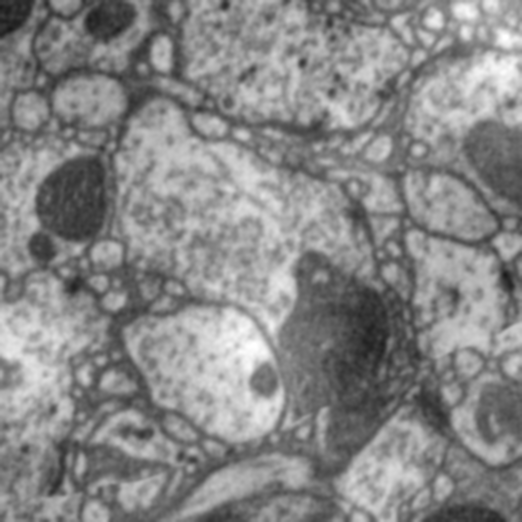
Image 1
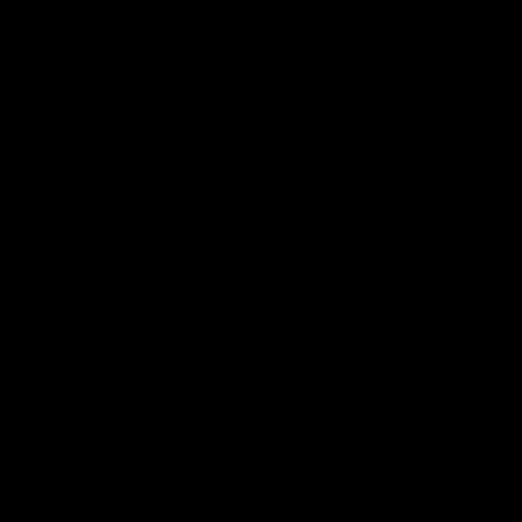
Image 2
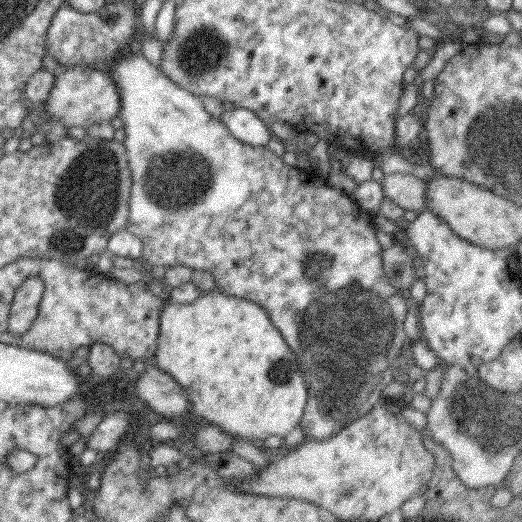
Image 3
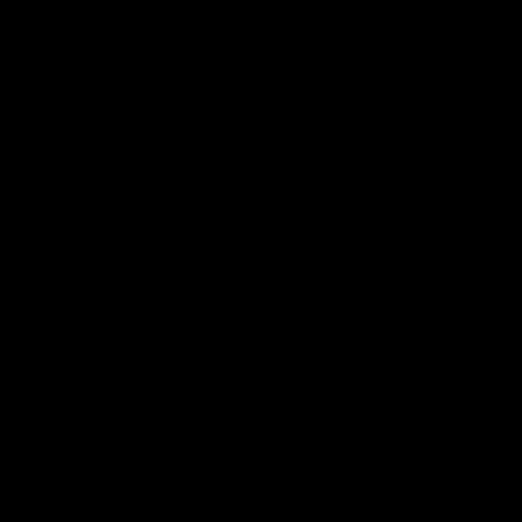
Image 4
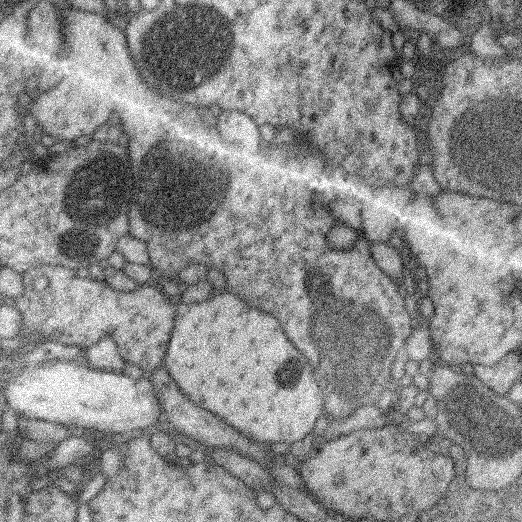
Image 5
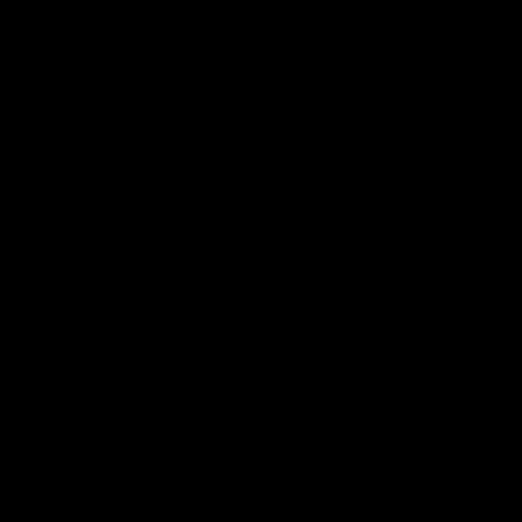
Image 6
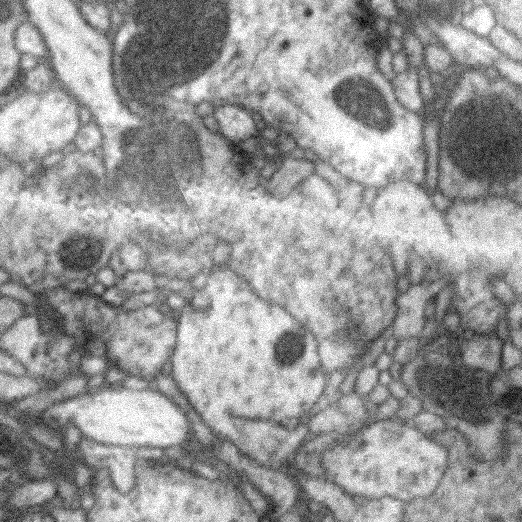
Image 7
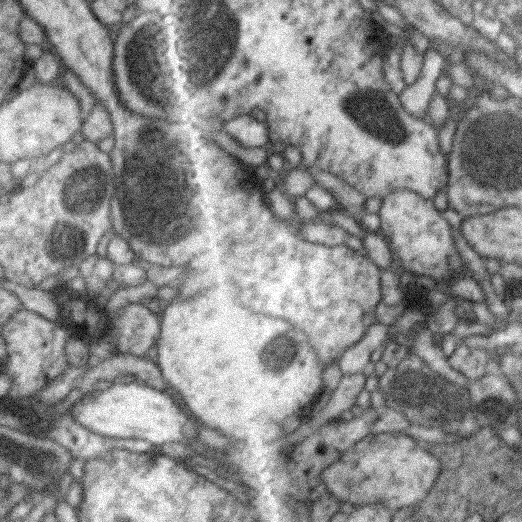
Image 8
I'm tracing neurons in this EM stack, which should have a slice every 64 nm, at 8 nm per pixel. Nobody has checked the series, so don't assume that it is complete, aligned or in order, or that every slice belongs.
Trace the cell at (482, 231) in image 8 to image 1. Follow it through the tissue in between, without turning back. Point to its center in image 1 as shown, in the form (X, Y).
(444, 204)

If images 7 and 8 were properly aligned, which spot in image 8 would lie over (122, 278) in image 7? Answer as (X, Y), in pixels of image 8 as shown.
(110, 270)

